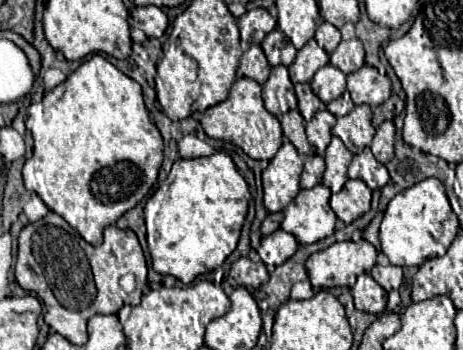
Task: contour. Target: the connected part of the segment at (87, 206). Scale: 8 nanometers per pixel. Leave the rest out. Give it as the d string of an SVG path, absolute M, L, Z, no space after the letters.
M100 54L80 64L62 84L46 92L40 102L29 106L26 128L34 136L34 154L22 168L26 188L34 190L52 212L62 216L94 246L102 244L106 226L116 224L122 214L134 208L152 190L162 166L164 140L150 122L140 84Z

